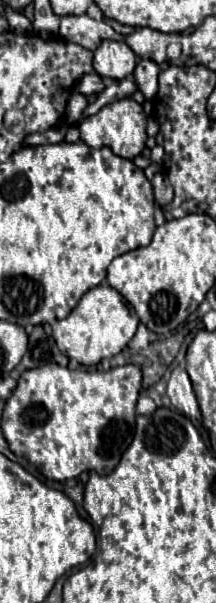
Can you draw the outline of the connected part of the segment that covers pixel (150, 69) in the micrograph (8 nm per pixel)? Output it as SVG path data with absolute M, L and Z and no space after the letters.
M139 60L137 62L133 78L147 100L153 100L157 94L157 88L159 88L157 76L159 76L159 66L155 62L151 62L151 60Z

